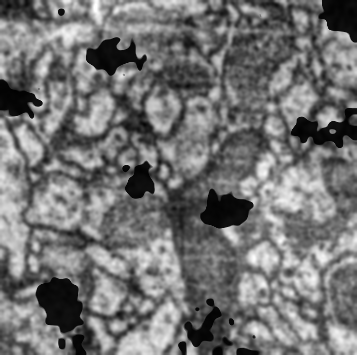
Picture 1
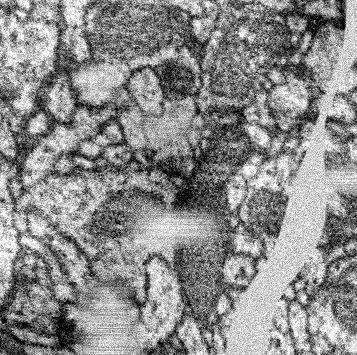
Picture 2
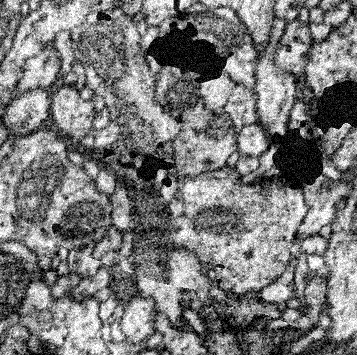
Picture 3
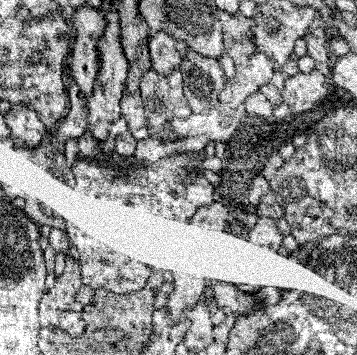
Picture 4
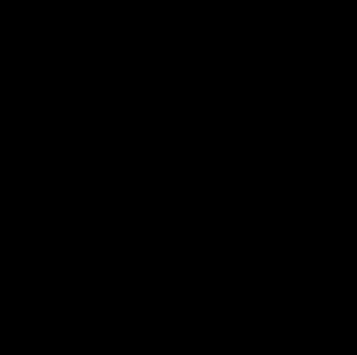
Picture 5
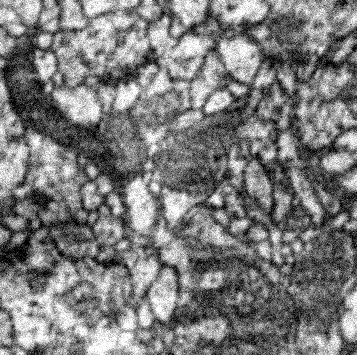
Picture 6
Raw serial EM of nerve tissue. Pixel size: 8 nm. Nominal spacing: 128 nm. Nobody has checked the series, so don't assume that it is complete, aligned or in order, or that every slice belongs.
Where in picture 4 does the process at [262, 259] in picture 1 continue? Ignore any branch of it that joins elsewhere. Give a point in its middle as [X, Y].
[267, 207]

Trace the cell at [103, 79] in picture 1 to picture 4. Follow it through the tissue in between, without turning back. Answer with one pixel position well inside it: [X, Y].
[75, 125]

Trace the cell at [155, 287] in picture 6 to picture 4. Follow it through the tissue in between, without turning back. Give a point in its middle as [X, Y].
[160, 353]

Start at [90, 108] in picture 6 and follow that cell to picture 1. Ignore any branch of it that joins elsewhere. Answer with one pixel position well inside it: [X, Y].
[298, 105]

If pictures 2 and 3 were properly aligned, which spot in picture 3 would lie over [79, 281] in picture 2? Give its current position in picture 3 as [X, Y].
[279, 291]

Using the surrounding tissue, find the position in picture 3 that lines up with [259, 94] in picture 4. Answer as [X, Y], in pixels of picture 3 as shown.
[117, 114]

